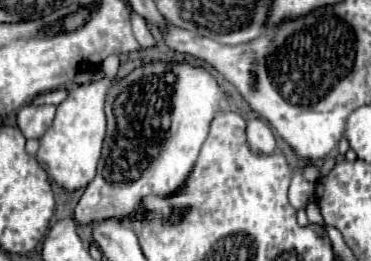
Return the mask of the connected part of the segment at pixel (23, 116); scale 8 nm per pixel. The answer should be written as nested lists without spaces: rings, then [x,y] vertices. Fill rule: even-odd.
[[[26,105],[18,111],[18,127],[26,139],[42,137],[46,129],[52,125],[54,113],[56,113],[54,105],[40,105],[40,107]]]

